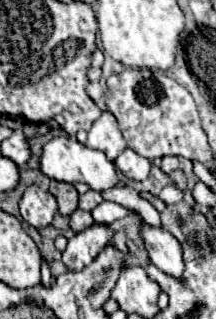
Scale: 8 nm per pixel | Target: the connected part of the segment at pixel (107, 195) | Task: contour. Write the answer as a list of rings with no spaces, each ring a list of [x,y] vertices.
[[[115,186],[115,188],[107,190],[107,192],[103,192],[103,198],[111,200],[111,202],[117,202],[117,204],[141,214],[147,224],[151,224],[155,228],[163,228],[161,220],[159,220],[159,212],[155,210],[155,206],[149,200],[141,198],[137,190],[129,188],[129,186]]]

